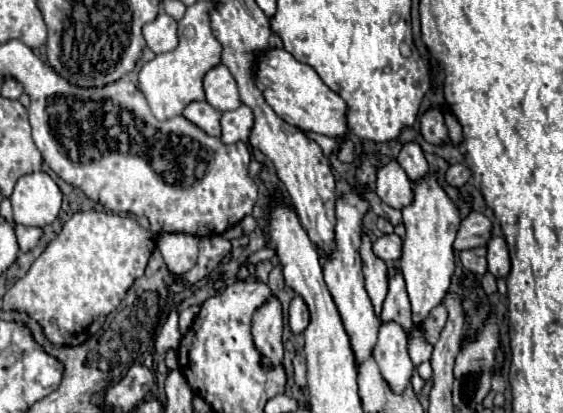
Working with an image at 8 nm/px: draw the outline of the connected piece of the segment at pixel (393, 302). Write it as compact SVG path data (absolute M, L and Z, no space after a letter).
M397 272L389 280L389 292L383 302L383 310L381 310L379 318L381 318L381 322L397 322L409 338L409 330L411 330L413 320L411 320L411 306L409 306L405 280L403 280L401 272Z

